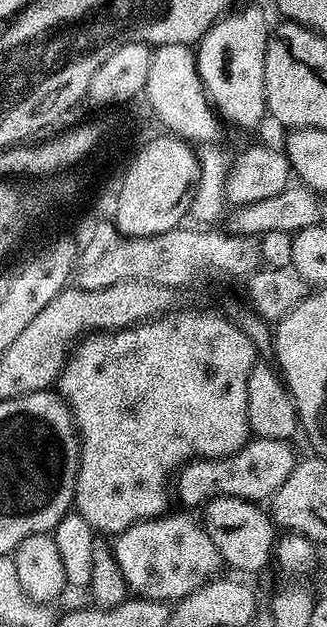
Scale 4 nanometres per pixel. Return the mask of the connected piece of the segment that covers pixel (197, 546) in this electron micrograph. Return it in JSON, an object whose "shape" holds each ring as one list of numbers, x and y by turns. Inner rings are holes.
{"shape":[[181,511,141,520,113,537,114,557,120,566,127,589,144,600,177,602,197,588,210,583,224,565,212,538,193,515],[186,515,186,516,181,516]]}

